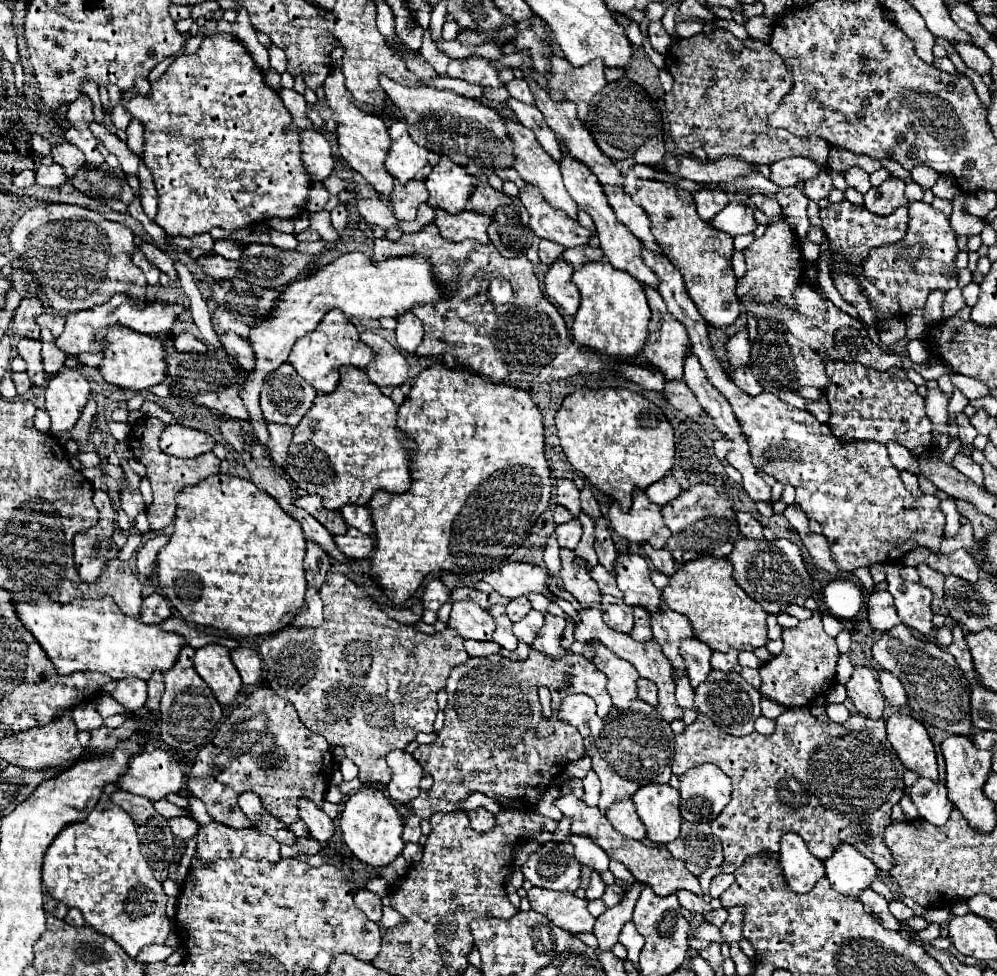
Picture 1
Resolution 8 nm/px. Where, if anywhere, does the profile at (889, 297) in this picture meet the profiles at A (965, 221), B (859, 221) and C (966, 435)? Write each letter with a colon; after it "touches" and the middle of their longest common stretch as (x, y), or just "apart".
A: touches (951, 228)
B: touches (889, 243)
C: apart

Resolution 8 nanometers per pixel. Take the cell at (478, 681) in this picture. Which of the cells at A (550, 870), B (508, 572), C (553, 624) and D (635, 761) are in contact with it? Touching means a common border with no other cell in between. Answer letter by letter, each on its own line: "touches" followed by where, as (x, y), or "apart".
A: apart
B: apart
C: touches (549, 656)
D: touches (573, 725)

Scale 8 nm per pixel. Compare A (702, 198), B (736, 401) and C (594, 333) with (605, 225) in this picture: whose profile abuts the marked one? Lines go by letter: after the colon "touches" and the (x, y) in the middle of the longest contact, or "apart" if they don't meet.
A: apart
B: touches (649, 267)
C: touches (625, 272)

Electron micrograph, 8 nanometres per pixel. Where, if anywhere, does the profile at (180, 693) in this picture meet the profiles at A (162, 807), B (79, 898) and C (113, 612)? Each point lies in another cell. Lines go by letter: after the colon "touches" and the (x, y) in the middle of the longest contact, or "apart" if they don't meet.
A: apart
B: apart
C: touches (177, 660)

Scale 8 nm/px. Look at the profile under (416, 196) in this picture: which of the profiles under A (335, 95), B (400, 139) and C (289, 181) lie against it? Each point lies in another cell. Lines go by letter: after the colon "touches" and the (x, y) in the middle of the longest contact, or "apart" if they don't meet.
A: touches (391, 192)
B: touches (406, 184)
C: apart

